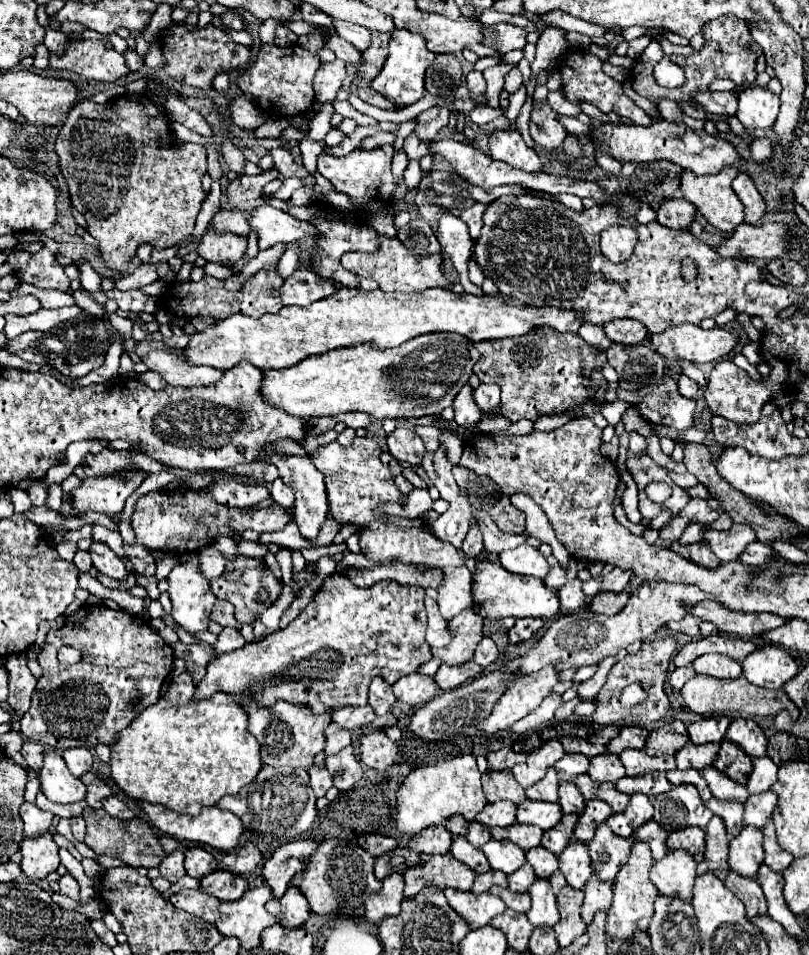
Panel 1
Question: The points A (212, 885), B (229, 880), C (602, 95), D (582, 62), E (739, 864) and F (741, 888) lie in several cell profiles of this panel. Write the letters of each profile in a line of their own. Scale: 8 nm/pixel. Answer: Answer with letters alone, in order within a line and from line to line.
A B
C D
E
F

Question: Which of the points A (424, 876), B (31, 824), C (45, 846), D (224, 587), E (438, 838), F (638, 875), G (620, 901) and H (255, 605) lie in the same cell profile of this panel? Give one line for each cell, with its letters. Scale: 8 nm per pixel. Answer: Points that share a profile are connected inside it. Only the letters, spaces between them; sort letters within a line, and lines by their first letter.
A
B
C
D H
E
F G

